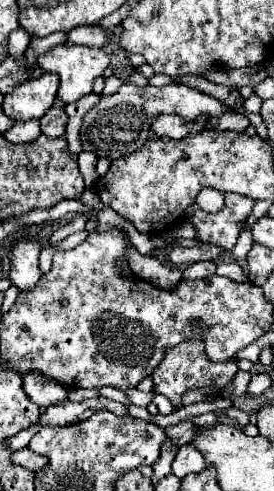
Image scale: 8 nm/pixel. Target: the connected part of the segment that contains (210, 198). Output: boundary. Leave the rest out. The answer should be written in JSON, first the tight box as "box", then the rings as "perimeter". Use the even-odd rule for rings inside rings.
{"box":[196,188,224,214],"perimeter":[[[204,188],[204,190],[198,194],[196,204],[200,206],[200,210],[214,214],[214,212],[218,212],[218,210],[224,206],[224,194],[218,192],[218,190],[214,190],[214,188]]]}

